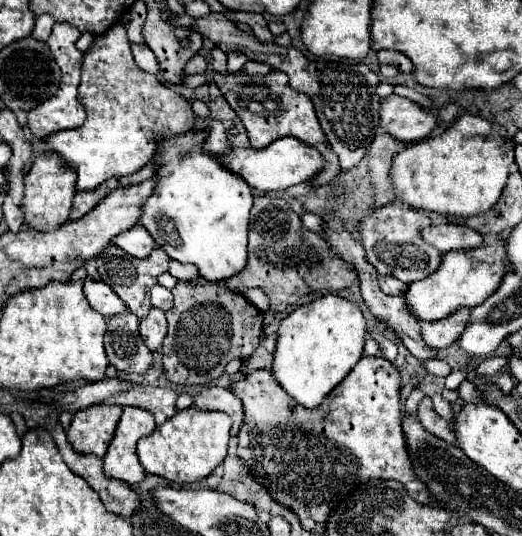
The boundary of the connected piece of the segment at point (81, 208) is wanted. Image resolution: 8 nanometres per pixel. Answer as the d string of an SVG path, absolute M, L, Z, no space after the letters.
M110 179L110 183L104 183L98 191L78 191L74 197L74 207L70 211L70 221L84 217L88 211L92 211L110 191L118 187L118 179Z

